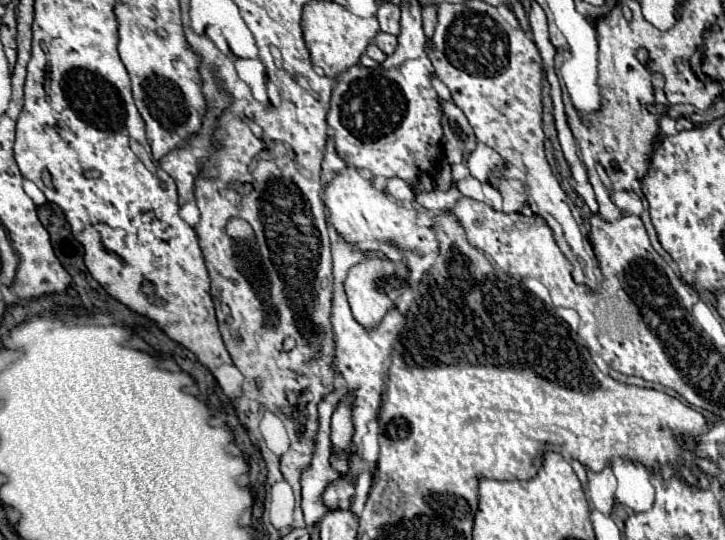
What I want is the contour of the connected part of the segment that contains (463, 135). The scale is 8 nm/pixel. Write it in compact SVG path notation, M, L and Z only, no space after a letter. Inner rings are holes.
M439 99L439 103L441 103L441 127L443 127L443 137L441 137L443 157L447 161L453 159L467 161L477 145L475 133L465 113L453 101Z

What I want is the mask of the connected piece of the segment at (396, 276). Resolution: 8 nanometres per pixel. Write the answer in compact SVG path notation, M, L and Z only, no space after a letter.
M365 259L359 265L351 267L345 279L345 291L349 297L353 317L365 327L375 327L385 315L385 311L391 305L397 305L403 287L407 285L407 279L409 279L409 271L405 263L397 263L391 259Z

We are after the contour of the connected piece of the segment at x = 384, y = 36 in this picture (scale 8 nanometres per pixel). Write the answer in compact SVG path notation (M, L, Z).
M379 33L377 39L375 39L375 45L385 53L385 55L391 55L395 49L397 49L397 39L389 33Z

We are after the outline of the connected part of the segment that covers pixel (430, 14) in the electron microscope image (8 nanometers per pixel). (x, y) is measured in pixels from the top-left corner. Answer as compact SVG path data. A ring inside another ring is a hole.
M425 5L423 7L423 31L425 37L430 39L437 25L437 7L435 5Z

